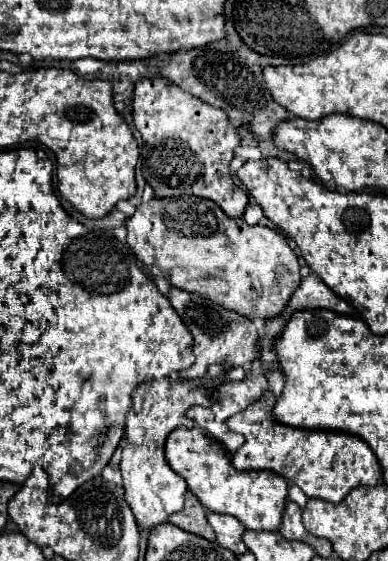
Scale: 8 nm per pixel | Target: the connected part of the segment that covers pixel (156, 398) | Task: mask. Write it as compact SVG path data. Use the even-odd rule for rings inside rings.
M151 395L143 397L135 403L135 407L127 415L125 423L125 445L121 453L121 475L125 487L125 501L129 503L137 523L145 529L153 529L157 523L165 523L171 513L183 509L183 495L187 491L187 483L169 467L163 455L163 445L167 435L175 427L191 427L193 419L185 415L185 411L177 411L173 407L173 399L167 395Z

